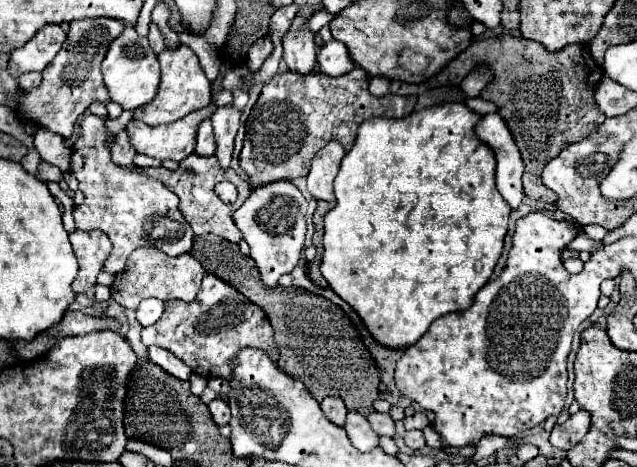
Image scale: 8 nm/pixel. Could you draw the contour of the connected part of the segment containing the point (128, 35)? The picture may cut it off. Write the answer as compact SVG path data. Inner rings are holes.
M125 26L123 34L111 42L109 52L101 64L103 82L109 90L109 96L113 102L121 104L123 108L139 108L147 102L151 102L157 94L159 86L159 60L153 54L147 38L139 36L131 26Z

